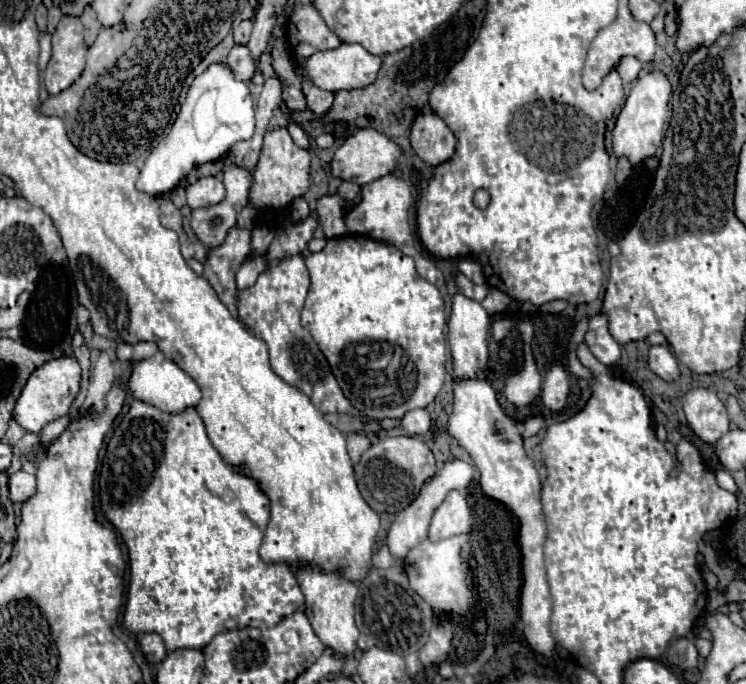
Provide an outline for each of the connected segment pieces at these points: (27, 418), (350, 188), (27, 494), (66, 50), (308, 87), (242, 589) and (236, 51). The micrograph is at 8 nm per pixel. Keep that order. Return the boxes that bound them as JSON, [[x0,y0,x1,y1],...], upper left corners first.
[[15,356,81,432],[337,180,361,200],[9,470,37,502],[45,16,87,94],[297,70,333,116],[99,400,305,650],[227,44,255,82]]

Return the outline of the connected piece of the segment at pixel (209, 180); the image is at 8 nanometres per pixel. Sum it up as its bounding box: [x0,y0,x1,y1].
[185,176,225,210]

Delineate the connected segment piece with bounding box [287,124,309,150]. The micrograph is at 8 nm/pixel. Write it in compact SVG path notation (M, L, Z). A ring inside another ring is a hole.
M289 124L289 134L291 134L291 138L293 138L293 142L299 146L299 148L305 148L305 150L309 150L309 138L307 138L307 134L297 126L297 124Z

